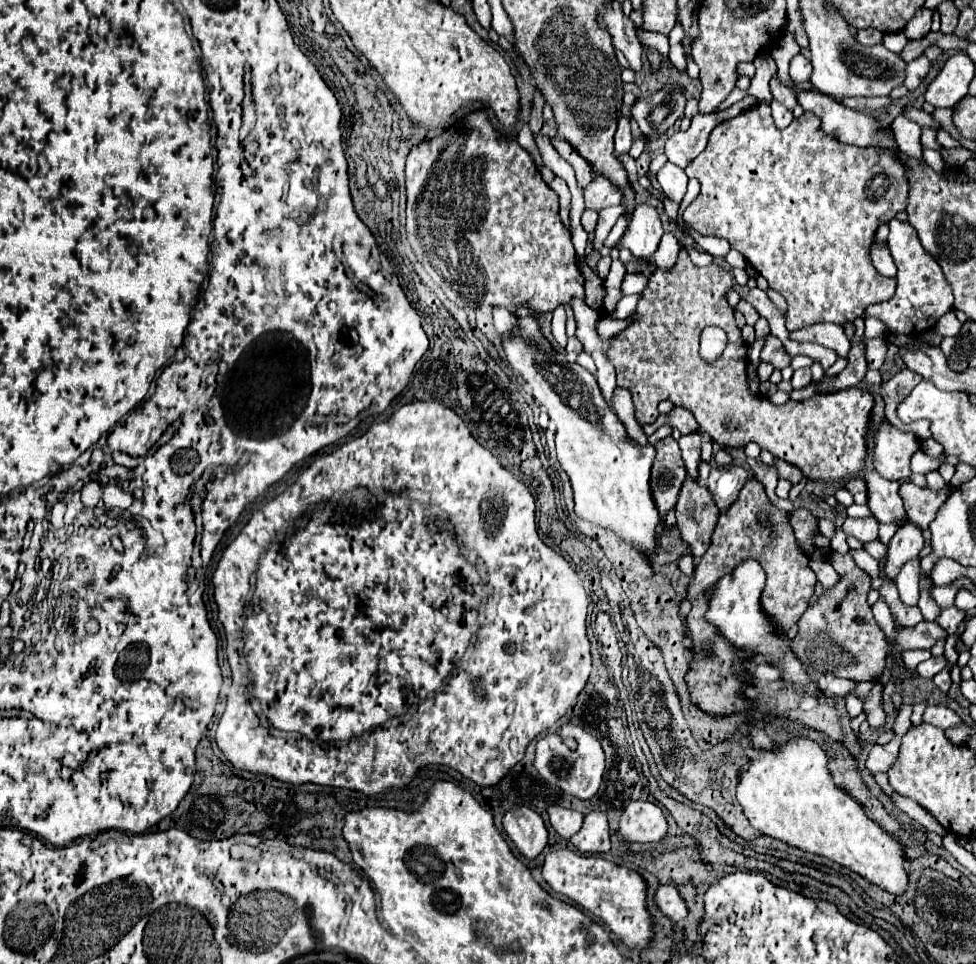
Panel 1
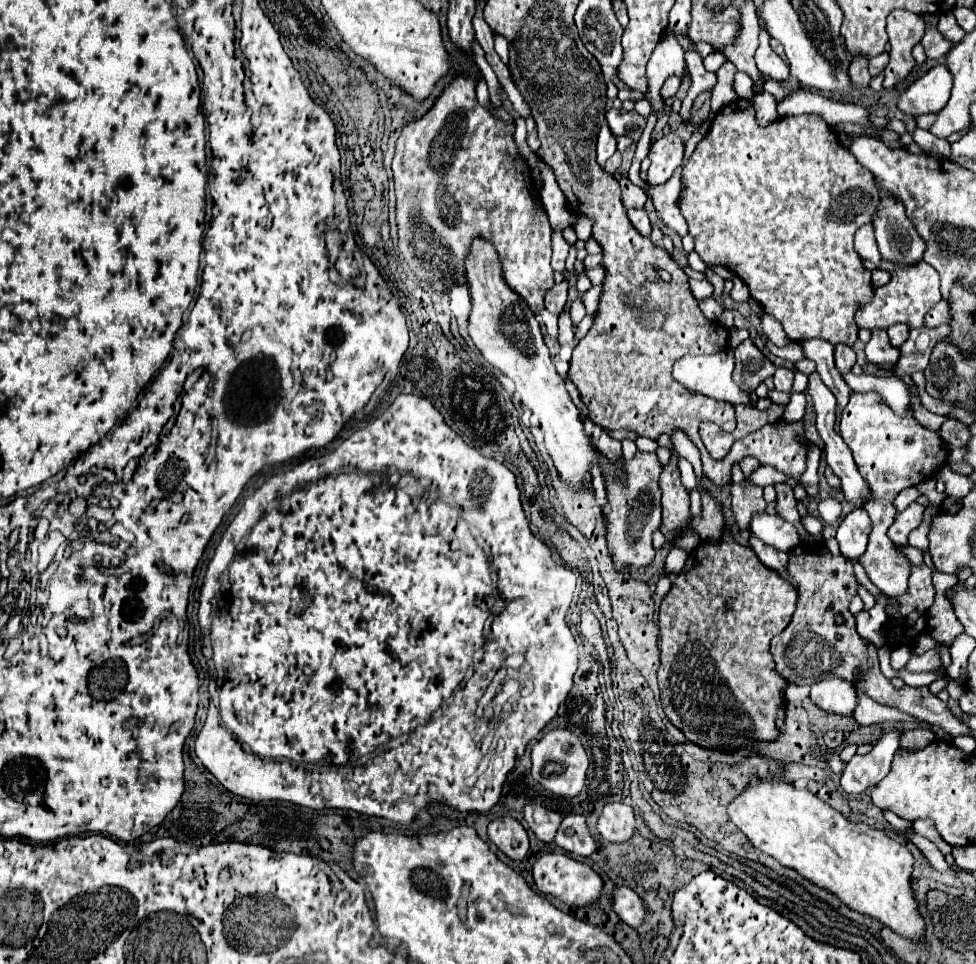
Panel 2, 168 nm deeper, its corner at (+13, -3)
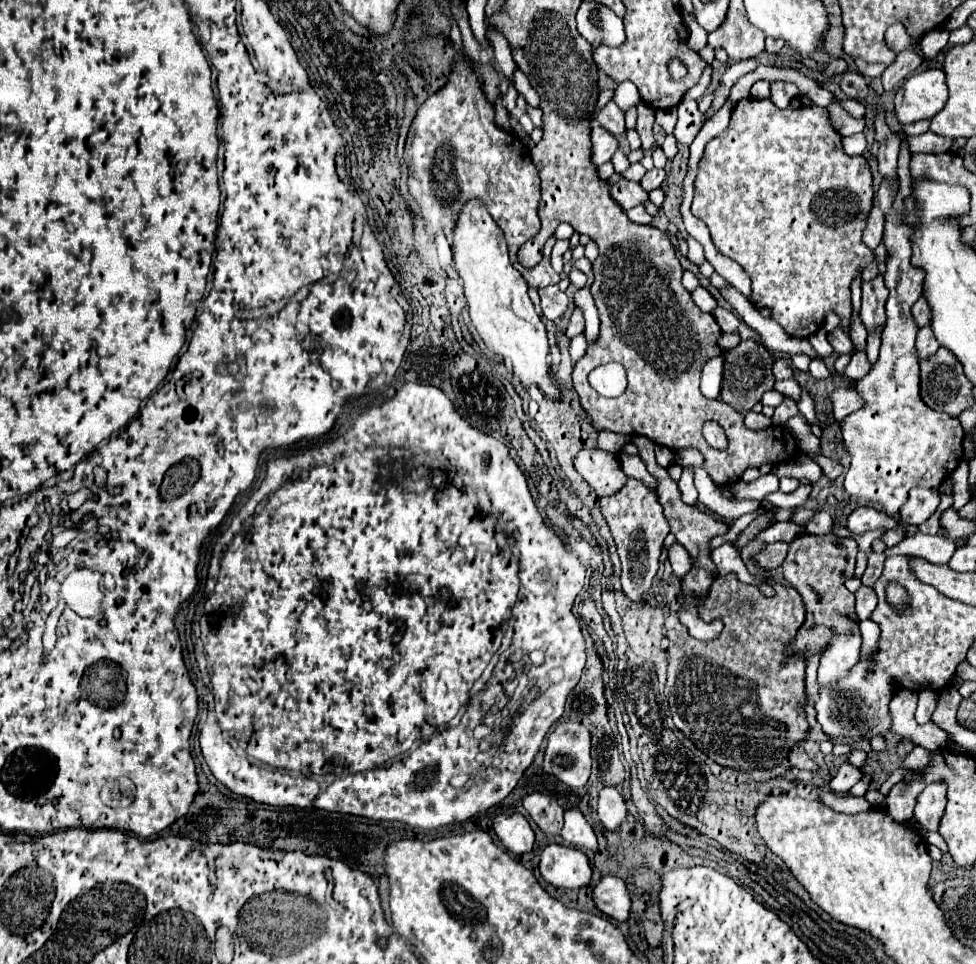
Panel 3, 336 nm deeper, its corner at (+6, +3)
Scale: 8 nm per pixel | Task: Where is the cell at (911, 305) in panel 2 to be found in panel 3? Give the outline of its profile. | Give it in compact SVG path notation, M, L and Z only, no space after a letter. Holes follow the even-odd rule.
M874 206L868 214L868 220L866 220L866 228L864 228L864 234L862 234L862 242L874 250L878 244L880 244L880 236L884 232L884 214L878 206Z

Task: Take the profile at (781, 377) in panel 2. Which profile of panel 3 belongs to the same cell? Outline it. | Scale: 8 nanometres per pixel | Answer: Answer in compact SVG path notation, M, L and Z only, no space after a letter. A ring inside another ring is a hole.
M774 360L772 372L776 376L776 380L784 380L784 378L792 378L792 368L788 366L786 360Z

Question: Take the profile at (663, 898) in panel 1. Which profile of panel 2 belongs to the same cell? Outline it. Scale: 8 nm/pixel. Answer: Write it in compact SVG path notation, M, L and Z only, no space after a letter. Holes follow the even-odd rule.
M619 886L613 892L613 910L619 914L619 918L633 926L639 928L647 916L647 906L643 902L643 898L629 886Z

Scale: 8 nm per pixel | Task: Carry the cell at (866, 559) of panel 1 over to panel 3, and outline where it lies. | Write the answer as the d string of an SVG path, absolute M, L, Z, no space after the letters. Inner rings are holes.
M828 508L818 510L806 524L802 524L806 534L830 534L832 532L832 512Z

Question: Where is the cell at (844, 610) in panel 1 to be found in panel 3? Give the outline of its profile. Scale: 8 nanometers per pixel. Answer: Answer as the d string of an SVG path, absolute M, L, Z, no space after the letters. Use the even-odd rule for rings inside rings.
M800 534L790 542L788 556L782 564L786 582L796 588L806 606L806 622L798 630L792 646L788 650L800 652L806 660L812 652L824 650L832 634L850 634L858 630L858 616L854 612L854 594L846 590L844 582L854 576L858 544L852 538L838 538L834 534L814 536Z

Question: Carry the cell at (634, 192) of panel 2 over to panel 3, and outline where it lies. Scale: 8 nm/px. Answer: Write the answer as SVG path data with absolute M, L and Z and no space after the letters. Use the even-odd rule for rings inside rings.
M618 180L616 184L612 184L610 186L610 196L624 212L648 200L648 194L640 188L640 184L630 182L630 180Z

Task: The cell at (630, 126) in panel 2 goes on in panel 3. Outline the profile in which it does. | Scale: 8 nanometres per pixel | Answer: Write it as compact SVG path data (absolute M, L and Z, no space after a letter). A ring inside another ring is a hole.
M608 102L598 114L596 114L596 120L600 122L602 128L606 128L610 134L618 136L618 134L624 134L624 112L614 104L614 102Z

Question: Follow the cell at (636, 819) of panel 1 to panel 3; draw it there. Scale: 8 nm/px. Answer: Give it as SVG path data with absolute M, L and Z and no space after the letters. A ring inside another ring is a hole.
M602 788L598 794L598 820L604 828L616 830L628 814L626 802L616 788Z

